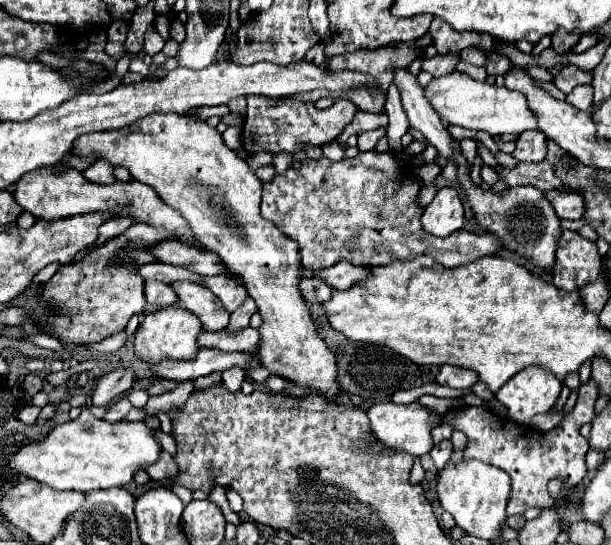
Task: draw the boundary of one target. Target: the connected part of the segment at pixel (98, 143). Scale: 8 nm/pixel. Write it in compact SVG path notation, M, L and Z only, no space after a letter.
M148 115L118 131L86 135L74 153L86 155L86 151L98 151L112 165L128 167L136 181L154 187L166 205L184 215L198 241L214 251L230 273L242 277L264 319L258 329L258 359L262 365L272 375L314 389L334 401L340 393L336 357L316 333L308 305L298 291L302 269L298 247L274 223L260 217L262 181L236 151L226 147L218 129L194 117Z

